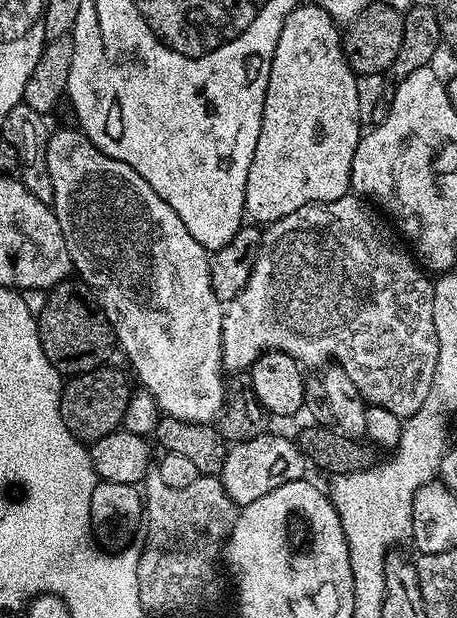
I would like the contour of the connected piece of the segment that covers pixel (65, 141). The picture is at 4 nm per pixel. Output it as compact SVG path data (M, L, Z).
M62 127L55 128L54 134L48 139L48 175L52 175L52 195L54 196L54 204L52 206L56 219L60 223L60 231L64 235L66 240L66 246L68 247L68 255L70 256L70 264L72 266L73 272L77 274L83 285L89 287L91 293L94 294L98 299L99 307L104 311L104 315L108 319L108 323L114 329L114 335L116 338L116 345L119 350L122 349L126 352L126 357L130 360L130 365L134 368L133 376L136 378L138 376L138 381L143 390L149 393L153 397L154 402L158 405L159 410L165 416L175 417L178 420L187 421L188 424L196 425L214 425L215 422L223 415L223 409L226 407L226 396L227 396L227 386L228 381L224 376L222 378L222 373L224 374L224 366L222 364L222 315L224 312L223 302L219 301L216 291L212 291L212 275L210 274L210 258L211 254L206 248L200 243L196 243L196 239L188 232L188 227L184 227L184 219L180 219L180 215L176 215L176 211L172 211L172 207L168 207L168 203L164 203L164 199L160 199L160 195L156 195L156 191L152 191L152 187L148 187L148 183L143 179L137 171L132 168L128 163L124 163L120 159L112 159L104 151L100 151L96 148L86 138L86 134L79 131L77 128L71 127L71 129L62 129Z

